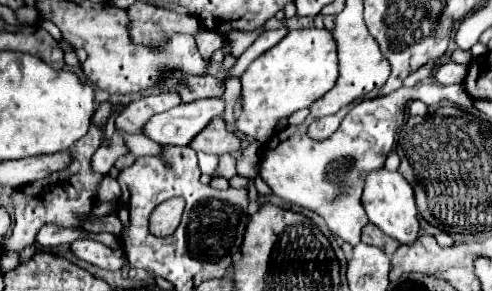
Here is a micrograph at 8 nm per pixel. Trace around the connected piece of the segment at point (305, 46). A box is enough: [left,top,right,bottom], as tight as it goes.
[236,28,338,142]

